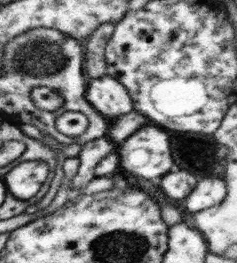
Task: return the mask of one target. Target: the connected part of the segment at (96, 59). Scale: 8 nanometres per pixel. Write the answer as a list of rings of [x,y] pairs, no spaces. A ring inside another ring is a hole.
[[[106,22],[98,26],[98,29],[93,31],[93,34],[88,38],[88,42],[86,42],[84,70],[88,73],[89,79],[101,78],[105,75],[105,48],[114,28],[115,24]]]

